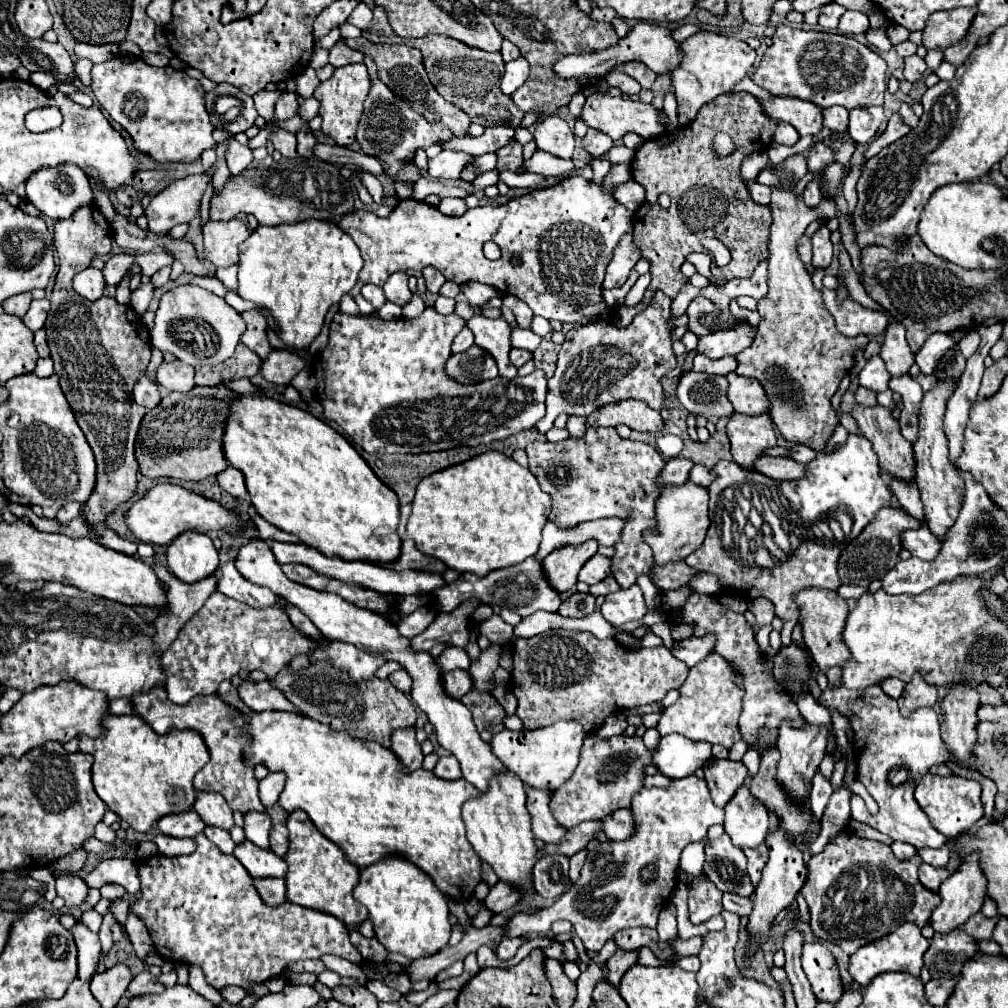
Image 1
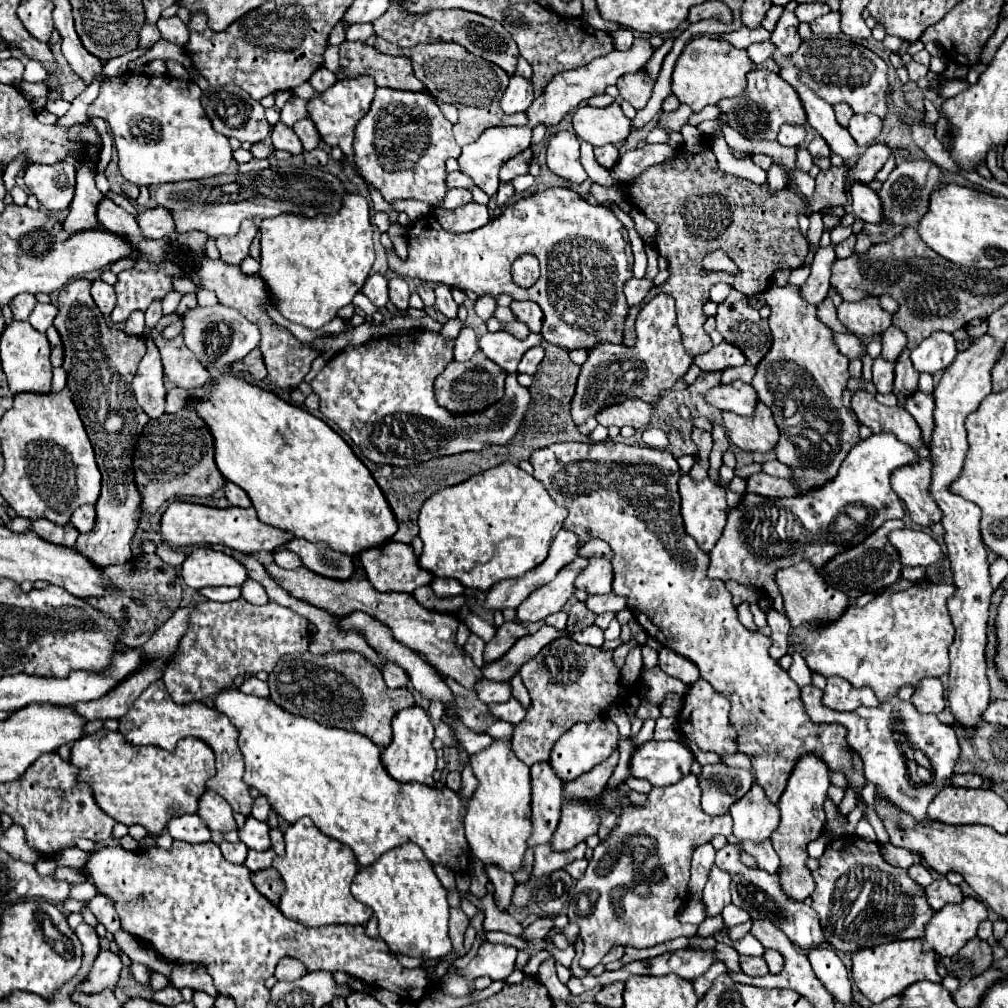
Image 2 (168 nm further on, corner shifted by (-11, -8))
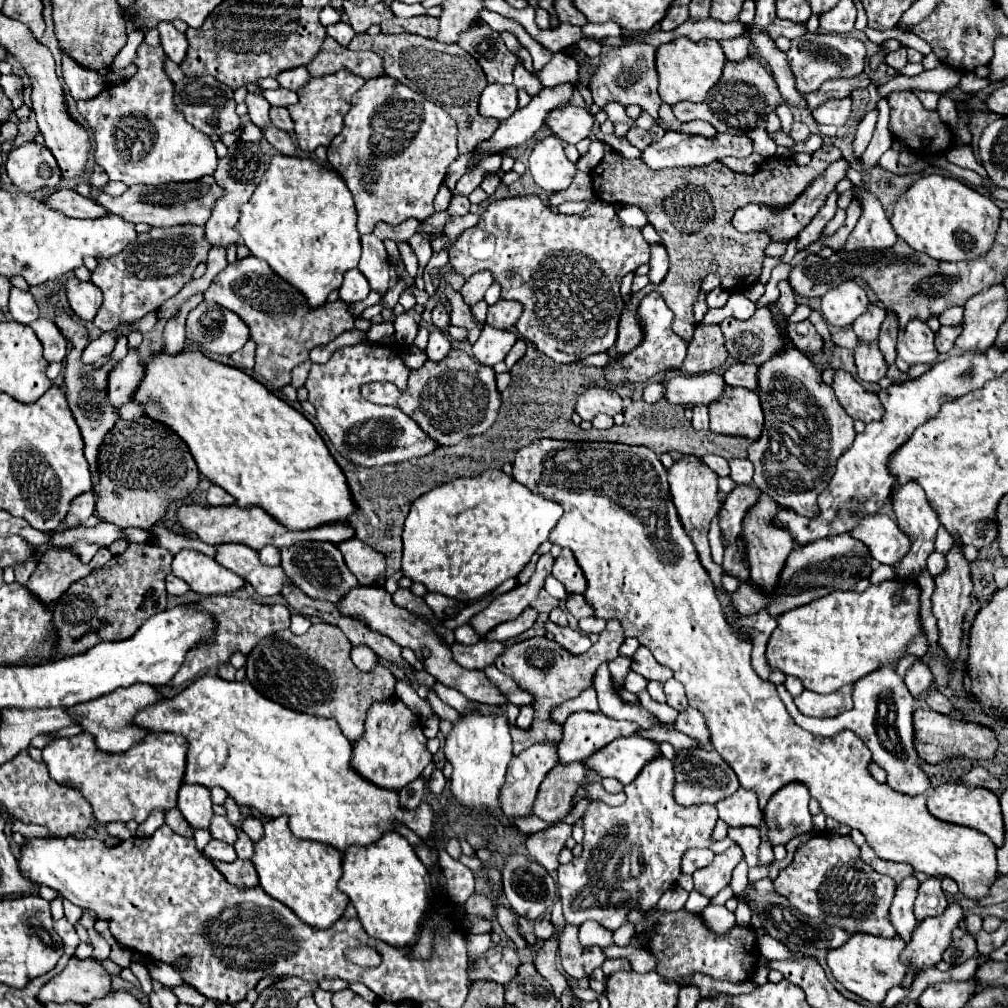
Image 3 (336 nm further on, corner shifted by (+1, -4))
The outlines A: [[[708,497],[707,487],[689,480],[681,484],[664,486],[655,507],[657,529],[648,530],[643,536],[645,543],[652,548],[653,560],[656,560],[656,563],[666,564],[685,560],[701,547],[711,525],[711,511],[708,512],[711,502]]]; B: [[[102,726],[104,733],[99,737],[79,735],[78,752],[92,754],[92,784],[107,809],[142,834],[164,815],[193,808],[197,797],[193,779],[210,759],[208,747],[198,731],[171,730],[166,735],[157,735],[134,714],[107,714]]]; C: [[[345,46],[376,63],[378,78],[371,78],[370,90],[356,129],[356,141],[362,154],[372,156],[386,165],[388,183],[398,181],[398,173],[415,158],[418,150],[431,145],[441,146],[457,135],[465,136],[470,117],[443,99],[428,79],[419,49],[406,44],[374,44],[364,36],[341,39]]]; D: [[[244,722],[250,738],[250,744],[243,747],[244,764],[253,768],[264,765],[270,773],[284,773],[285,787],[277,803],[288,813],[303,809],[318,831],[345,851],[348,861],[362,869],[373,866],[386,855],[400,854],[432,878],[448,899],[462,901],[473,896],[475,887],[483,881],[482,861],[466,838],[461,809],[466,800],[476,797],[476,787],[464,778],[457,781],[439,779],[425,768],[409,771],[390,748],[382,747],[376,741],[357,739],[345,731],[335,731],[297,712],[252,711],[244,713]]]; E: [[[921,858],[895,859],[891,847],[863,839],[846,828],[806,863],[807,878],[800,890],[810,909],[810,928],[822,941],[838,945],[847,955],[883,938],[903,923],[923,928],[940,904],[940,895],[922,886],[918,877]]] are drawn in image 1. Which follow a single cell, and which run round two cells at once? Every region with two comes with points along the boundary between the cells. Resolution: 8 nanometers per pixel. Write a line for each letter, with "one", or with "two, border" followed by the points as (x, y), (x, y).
A: one
B: one
C: two, border (378, 78), (427, 120), (444, 124), (457, 134)
D: one
E: one

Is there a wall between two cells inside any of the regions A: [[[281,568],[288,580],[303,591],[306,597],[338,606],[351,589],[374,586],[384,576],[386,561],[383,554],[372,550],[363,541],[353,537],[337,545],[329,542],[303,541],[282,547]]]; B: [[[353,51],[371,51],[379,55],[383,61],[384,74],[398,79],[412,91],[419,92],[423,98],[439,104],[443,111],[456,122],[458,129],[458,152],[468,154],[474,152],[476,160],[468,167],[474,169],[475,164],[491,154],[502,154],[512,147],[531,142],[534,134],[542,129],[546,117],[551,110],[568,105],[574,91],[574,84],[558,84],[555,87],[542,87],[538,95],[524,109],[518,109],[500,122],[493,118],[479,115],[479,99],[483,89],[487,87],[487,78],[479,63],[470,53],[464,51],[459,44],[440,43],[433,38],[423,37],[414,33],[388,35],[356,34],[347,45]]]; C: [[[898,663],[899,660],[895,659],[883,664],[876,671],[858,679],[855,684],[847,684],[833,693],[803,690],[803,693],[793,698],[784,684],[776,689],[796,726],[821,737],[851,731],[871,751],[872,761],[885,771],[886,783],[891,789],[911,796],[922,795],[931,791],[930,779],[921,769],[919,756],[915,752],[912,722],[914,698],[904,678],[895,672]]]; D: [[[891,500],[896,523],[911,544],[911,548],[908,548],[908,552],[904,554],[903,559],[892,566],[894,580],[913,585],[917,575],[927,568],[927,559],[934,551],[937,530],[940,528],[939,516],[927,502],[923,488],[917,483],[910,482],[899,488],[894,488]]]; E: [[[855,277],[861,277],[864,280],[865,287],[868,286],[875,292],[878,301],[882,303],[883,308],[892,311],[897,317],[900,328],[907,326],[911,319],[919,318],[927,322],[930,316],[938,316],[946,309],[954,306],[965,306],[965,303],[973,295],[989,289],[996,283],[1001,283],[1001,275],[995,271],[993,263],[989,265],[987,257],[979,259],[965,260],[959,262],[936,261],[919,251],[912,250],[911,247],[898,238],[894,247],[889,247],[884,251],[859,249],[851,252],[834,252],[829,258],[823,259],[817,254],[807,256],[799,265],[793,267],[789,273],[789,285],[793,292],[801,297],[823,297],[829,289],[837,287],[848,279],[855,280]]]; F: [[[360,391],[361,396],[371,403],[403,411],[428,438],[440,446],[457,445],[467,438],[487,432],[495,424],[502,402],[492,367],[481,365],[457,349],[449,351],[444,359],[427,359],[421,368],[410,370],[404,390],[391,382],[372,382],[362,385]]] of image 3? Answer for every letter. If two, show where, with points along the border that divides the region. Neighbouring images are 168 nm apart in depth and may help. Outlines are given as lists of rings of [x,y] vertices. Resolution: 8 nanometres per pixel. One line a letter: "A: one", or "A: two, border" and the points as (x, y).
A: two, border (337, 545), (336, 547), (342, 554), (344, 564), (360, 585)
B: two, border (500, 122), (493, 134), (486, 141), (480, 143), (474, 151)
C: two, border (854, 684), (851, 693), (852, 706), (833, 717), (808, 716), (794, 704), (794, 698)
D: one
E: one
F: one

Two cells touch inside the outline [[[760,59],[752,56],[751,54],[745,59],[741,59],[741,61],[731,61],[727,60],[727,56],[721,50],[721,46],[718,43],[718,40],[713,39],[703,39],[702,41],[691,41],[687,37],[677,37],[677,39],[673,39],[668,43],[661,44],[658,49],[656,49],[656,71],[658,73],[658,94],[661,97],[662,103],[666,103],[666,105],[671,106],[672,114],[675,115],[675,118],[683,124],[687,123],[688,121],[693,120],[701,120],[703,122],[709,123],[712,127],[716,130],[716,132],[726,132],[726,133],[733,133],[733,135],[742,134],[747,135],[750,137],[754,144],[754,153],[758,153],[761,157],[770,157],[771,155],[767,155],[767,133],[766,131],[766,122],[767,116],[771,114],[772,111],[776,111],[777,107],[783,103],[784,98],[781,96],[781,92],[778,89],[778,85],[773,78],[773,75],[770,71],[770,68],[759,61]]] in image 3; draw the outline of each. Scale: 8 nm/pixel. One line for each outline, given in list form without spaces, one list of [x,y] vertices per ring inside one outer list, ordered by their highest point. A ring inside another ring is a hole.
[[[684,36],[661,44],[656,49],[655,65],[658,73],[658,94],[662,103],[673,106],[683,101],[702,102],[707,92],[717,83],[727,61],[718,40],[708,38],[696,43]]]
[[[751,54],[745,57],[745,59],[741,59],[741,61],[728,60],[725,62],[723,72],[719,76],[717,83],[707,92],[707,96],[702,102],[683,101],[676,103],[671,106],[672,114],[675,115],[677,120],[683,122],[683,124],[688,121],[701,120],[712,125],[716,132],[747,135],[753,141],[754,153],[758,153],[761,157],[770,157],[771,159],[771,155],[767,155],[767,116],[772,111],[776,111],[777,107],[783,103],[784,98],[781,96],[781,92],[778,89],[770,68],[759,60],[759,58]]]

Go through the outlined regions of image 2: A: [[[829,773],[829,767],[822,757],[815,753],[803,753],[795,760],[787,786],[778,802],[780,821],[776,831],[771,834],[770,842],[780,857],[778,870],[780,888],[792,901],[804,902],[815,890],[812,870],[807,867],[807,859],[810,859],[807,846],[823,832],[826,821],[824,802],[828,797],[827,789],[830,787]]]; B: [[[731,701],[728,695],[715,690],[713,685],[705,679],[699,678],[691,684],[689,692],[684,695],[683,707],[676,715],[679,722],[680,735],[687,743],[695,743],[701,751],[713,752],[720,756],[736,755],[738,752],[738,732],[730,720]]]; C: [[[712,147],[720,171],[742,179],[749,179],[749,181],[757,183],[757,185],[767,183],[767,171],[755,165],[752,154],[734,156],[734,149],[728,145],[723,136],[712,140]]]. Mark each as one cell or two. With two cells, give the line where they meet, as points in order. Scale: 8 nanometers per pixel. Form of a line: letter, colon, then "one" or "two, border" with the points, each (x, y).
A: one
B: one
C: one

